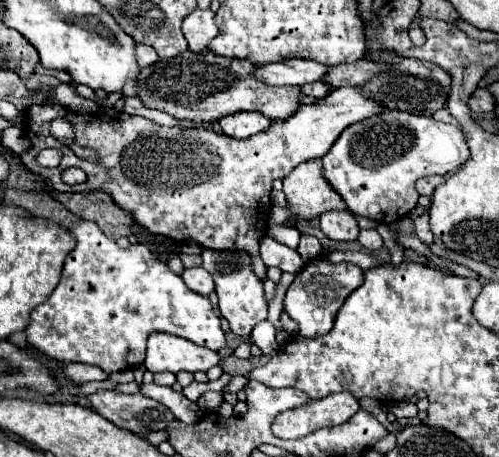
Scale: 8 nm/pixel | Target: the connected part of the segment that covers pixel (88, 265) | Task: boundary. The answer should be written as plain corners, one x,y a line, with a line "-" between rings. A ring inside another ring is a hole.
79,221
79,225
69,227
69,233
73,233
77,245
65,259
61,283
47,303
39,305
31,315
27,327
29,345
51,359
97,365
105,373
141,365
147,337
153,331
179,335
211,351
225,347
225,333
211,301
193,293
145,245
121,249
89,221

